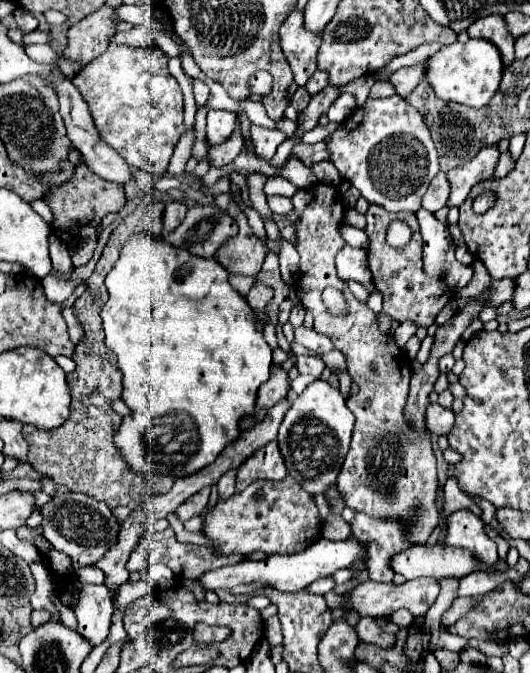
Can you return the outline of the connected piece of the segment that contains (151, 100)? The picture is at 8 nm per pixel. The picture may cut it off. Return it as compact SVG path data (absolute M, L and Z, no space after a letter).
M108 45L108 49L98 59L94 59L76 77L72 77L72 83L88 103L100 137L112 149L116 149L132 169L144 169L154 177L168 171L174 147L184 135L184 97L176 79L168 73L168 55L162 49Z

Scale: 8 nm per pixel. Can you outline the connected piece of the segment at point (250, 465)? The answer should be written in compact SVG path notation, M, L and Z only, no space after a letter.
M276 441L268 443L252 459L246 459L236 473L236 493L246 489L250 483L258 479L266 481L282 481L286 477L286 467L280 459L280 449L276 447Z

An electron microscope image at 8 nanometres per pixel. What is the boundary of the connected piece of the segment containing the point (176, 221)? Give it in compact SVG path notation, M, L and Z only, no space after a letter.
M178 201L168 203L168 205L164 207L164 213L162 213L164 231L166 231L166 233L174 231L174 229L182 223L182 219L184 219L186 211L188 211L188 207L186 207L186 205L182 205L182 203L178 203Z

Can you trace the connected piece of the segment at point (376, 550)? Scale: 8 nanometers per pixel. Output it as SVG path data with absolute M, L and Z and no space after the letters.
M356 513L354 519L352 519L352 535L366 547L368 551L368 573L370 573L370 579L372 581L378 581L378 583L390 583L394 573L392 569L388 567L388 559L396 553L396 551L402 551L404 547L410 547L408 541L404 539L404 525L398 521L398 519L388 519L388 521L380 521L380 519L372 519L364 513Z

